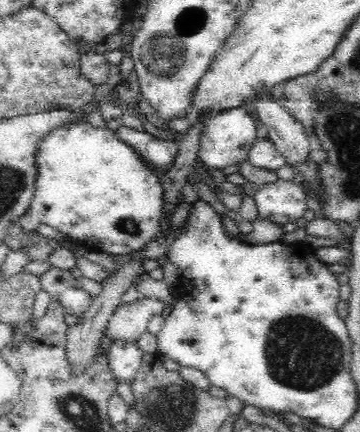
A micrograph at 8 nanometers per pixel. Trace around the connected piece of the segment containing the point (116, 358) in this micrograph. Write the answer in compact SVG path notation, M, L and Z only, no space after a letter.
M115 340L109 345L108 362L112 367L113 376L118 382L127 382L132 385L132 379L140 366L142 351L136 342Z

